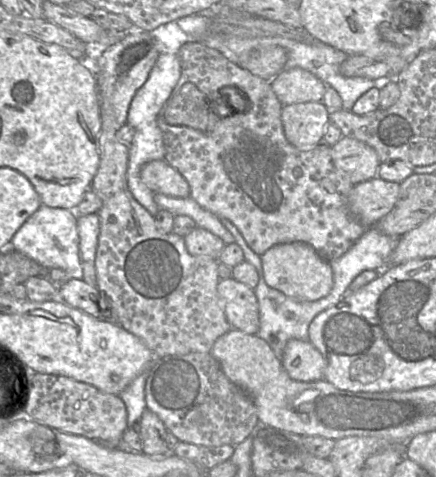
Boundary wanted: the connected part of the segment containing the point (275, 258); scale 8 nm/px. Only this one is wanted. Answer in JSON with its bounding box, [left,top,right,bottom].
[261,242,333,301]

